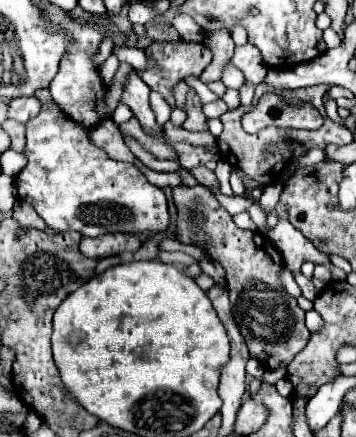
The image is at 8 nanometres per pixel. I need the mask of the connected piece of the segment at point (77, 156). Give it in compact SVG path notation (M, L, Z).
M54 101L42 103L40 113L38 113L34 119L30 119L30 121L26 123L26 147L24 147L24 155L28 157L28 165L16 175L16 181L18 181L18 183L16 183L18 197L20 197L20 201L30 203L30 205L36 209L36 213L46 221L46 225L52 227L52 229L58 229L58 231L78 231L78 233L82 233L84 237L100 237L100 235L104 235L104 233L134 233L134 235L142 237L142 239L146 239L146 237L144 237L146 231L162 233L162 231L166 231L168 225L170 225L170 213L168 213L168 205L166 205L166 195L164 195L164 191L162 191L160 187L148 183L148 179L144 177L144 173L142 173L140 169L136 169L134 165L110 159L104 149L100 149L98 145L94 145L94 141L92 141L90 135L88 135L88 129L86 129L84 125L80 125L80 123L76 123L76 121L64 117L64 115L60 113L60 109L56 107Z

